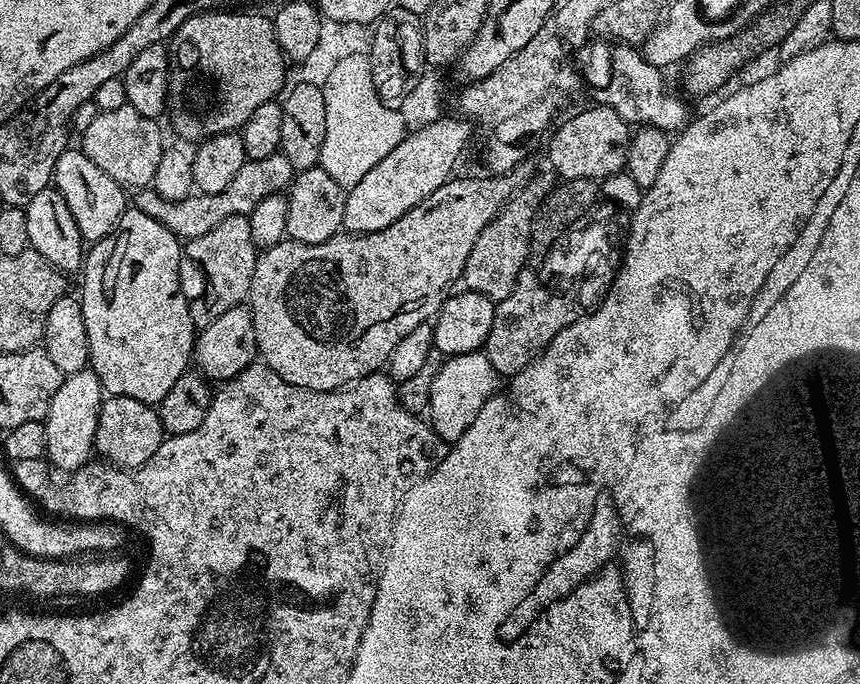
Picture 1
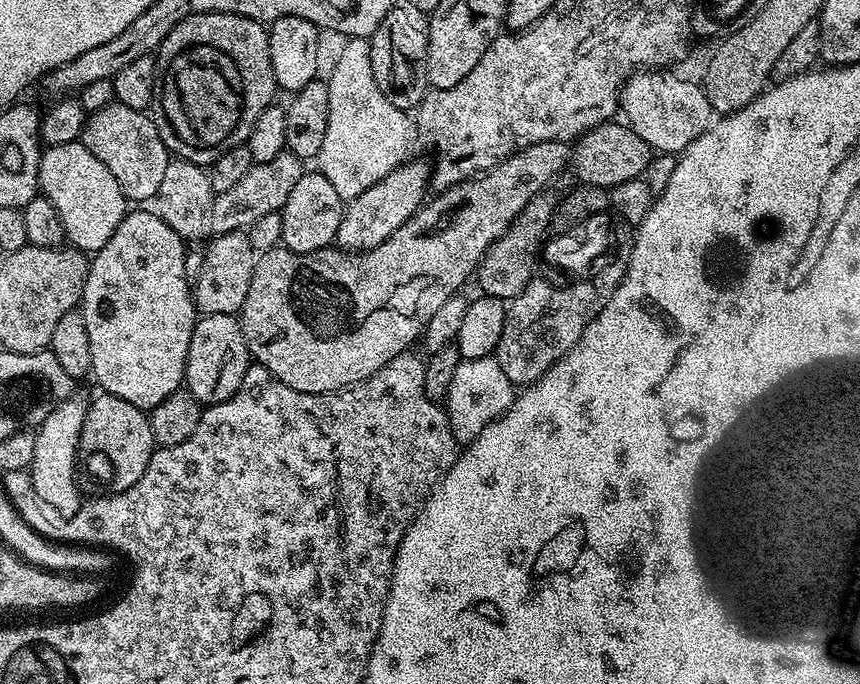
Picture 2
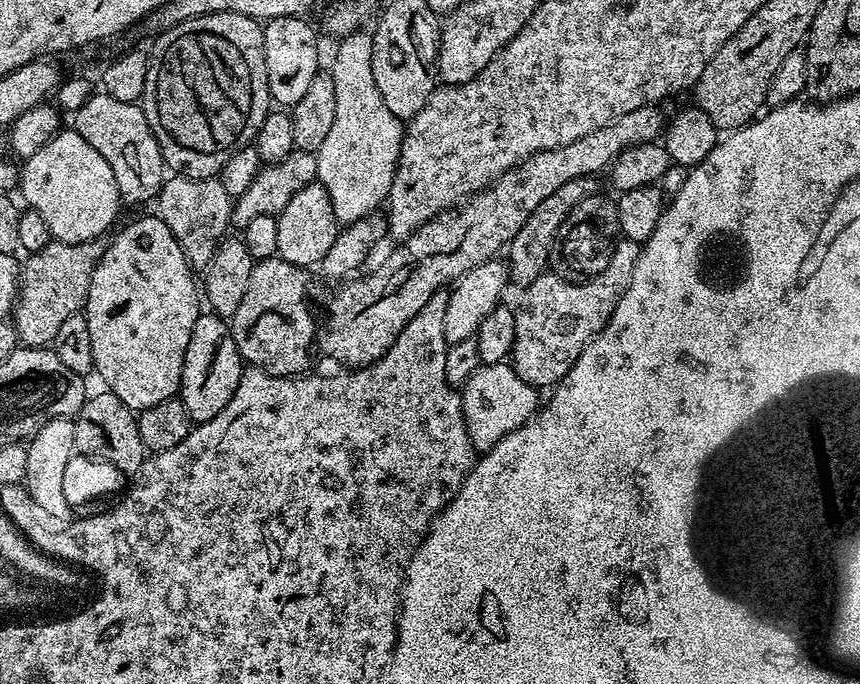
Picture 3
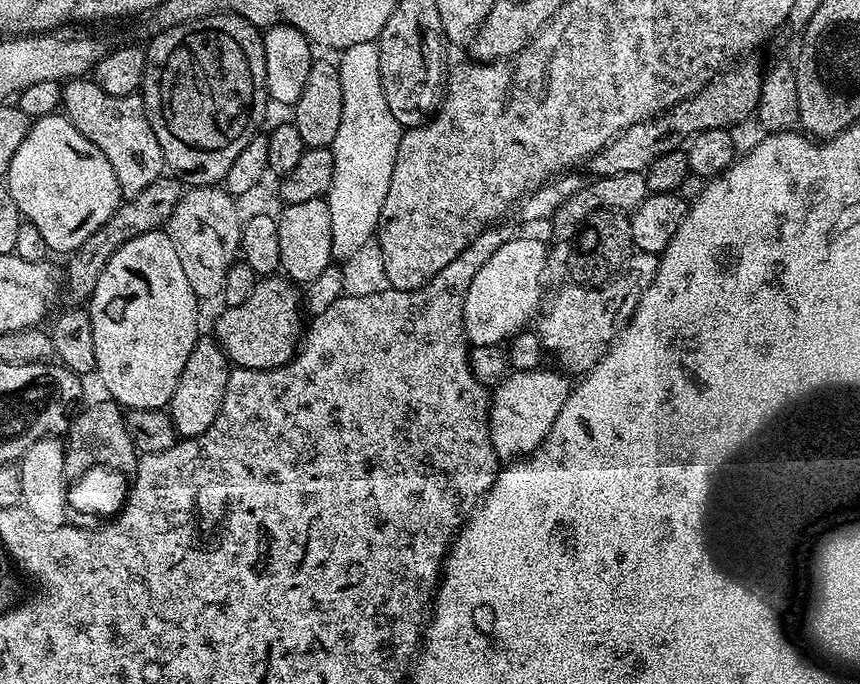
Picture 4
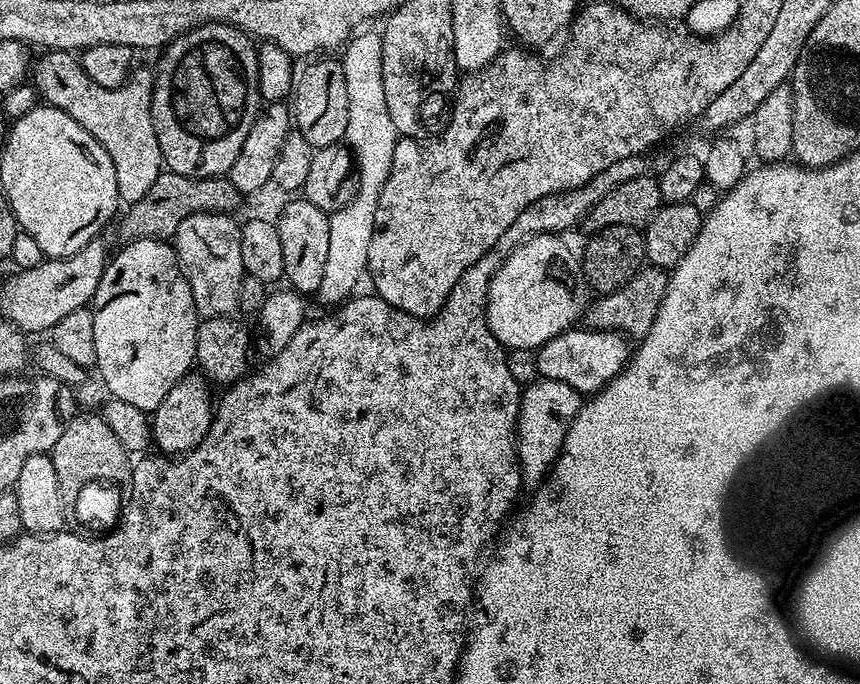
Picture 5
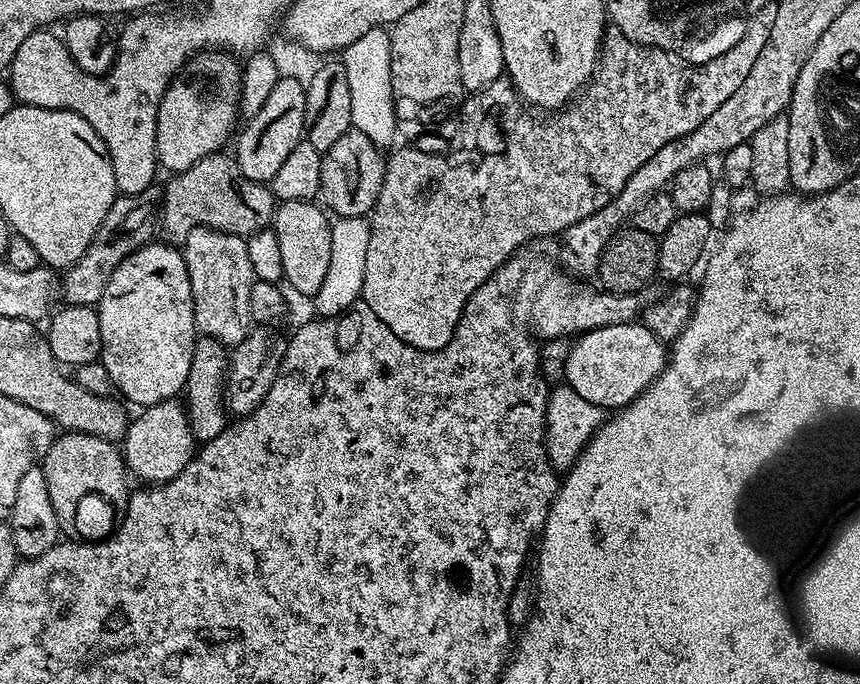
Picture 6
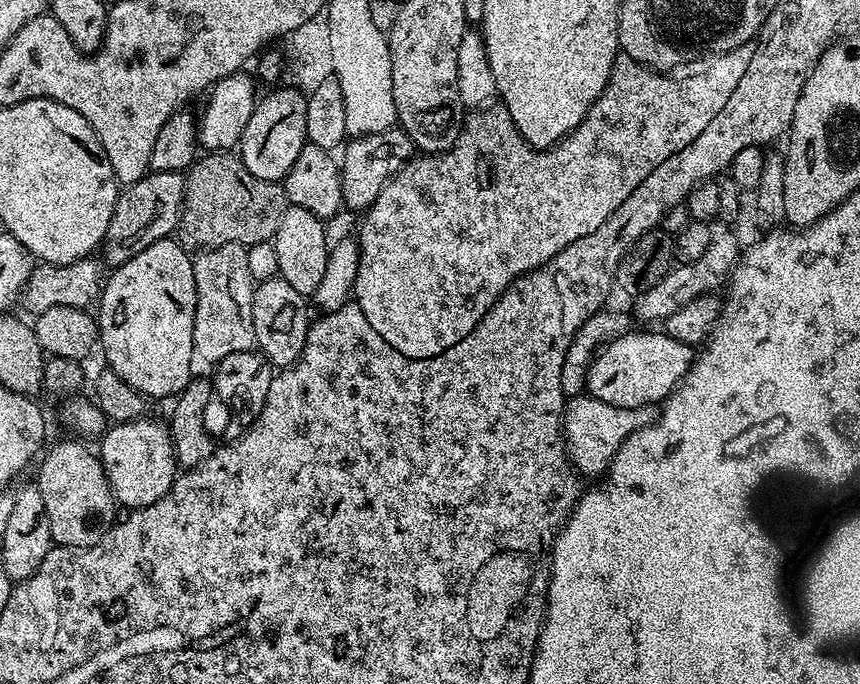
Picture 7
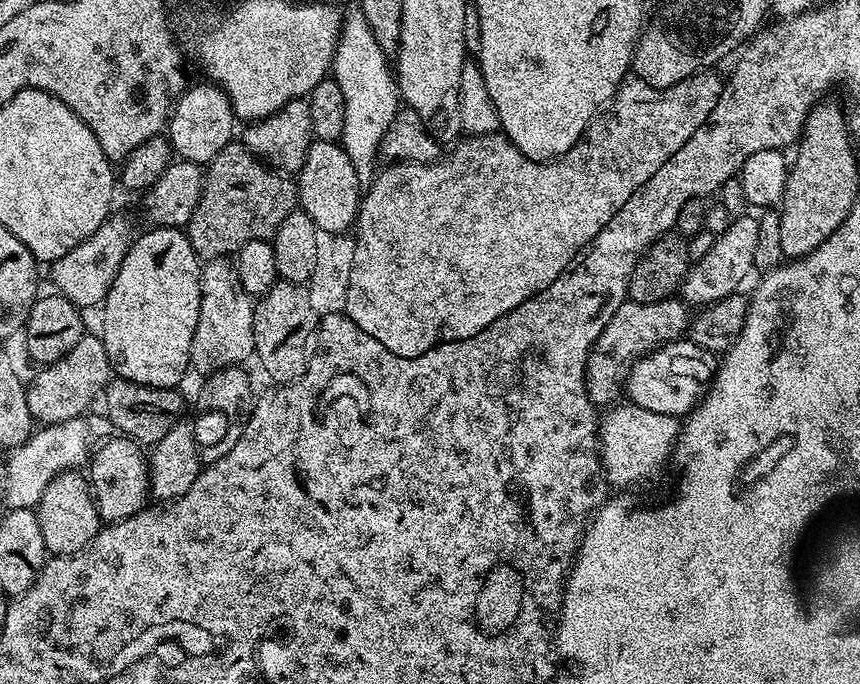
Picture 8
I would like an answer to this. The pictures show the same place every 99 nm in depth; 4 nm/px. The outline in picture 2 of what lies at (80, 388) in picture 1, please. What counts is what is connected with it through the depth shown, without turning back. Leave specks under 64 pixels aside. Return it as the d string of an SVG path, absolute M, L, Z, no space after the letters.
M73 394L64 402L58 402L50 414L35 429L34 462L30 469L34 482L34 494L41 505L49 504L60 518L73 516L80 509L82 495L76 489L76 452L81 451L82 422L86 422L89 401Z

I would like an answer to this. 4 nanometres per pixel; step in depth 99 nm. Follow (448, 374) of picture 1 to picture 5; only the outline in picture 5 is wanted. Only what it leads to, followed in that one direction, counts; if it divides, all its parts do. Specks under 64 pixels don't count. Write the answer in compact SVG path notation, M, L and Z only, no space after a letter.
M537 378L523 389L520 416L516 419L516 455L520 458L520 474L525 485L539 485L549 475L560 456L564 436L580 413L581 403L581 393L566 386L566 382Z

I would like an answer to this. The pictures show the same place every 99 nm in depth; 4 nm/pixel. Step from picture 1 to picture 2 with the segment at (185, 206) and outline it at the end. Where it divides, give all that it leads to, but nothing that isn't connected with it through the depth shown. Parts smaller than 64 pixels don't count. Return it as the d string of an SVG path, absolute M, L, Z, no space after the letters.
M285 150L270 162L253 164L250 170L230 190L217 192L212 197L212 209L208 215L211 231L217 236L227 232L246 230L258 218L265 214L274 214L284 207L290 190L298 183L298 178L306 171L305 161L300 160L293 152Z

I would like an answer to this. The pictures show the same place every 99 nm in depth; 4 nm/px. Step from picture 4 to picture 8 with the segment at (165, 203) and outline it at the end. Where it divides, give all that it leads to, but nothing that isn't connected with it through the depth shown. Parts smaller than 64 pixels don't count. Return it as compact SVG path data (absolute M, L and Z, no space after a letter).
M233 142L207 164L202 198L186 225L186 235L201 261L228 258L246 242L271 241L286 214L297 208L295 179L269 170L243 143Z

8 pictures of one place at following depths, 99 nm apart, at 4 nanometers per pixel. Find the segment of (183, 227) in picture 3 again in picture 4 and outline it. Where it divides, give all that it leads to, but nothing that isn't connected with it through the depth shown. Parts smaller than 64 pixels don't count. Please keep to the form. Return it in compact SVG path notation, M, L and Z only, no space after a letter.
M192 186L181 191L178 206L174 206L174 214L170 214L166 231L174 242L174 250L178 250L178 258L182 258L182 270L186 270L186 278L190 278L190 286L197 298L204 296L219 297L224 290L226 274L233 264L237 263L240 250L240 229L242 215L236 209L237 201L229 192L220 186Z

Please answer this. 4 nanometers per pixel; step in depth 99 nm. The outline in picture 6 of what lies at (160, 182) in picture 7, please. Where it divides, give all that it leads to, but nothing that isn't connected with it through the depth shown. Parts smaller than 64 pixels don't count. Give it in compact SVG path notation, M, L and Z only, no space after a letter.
M156 186L142 190L142 194L117 195L102 222L102 226L94 234L84 257L70 265L63 273L63 303L99 305L114 270L118 270L118 266L126 257L144 247L157 235L158 213L161 208L162 192Z

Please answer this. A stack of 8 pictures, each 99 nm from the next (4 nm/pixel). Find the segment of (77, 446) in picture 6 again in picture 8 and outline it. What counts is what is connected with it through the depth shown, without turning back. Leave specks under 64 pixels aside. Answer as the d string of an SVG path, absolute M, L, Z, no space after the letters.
M72 470L61 472L50 481L34 511L42 526L42 542L53 557L79 554L83 548L87 548L102 527L87 479Z

